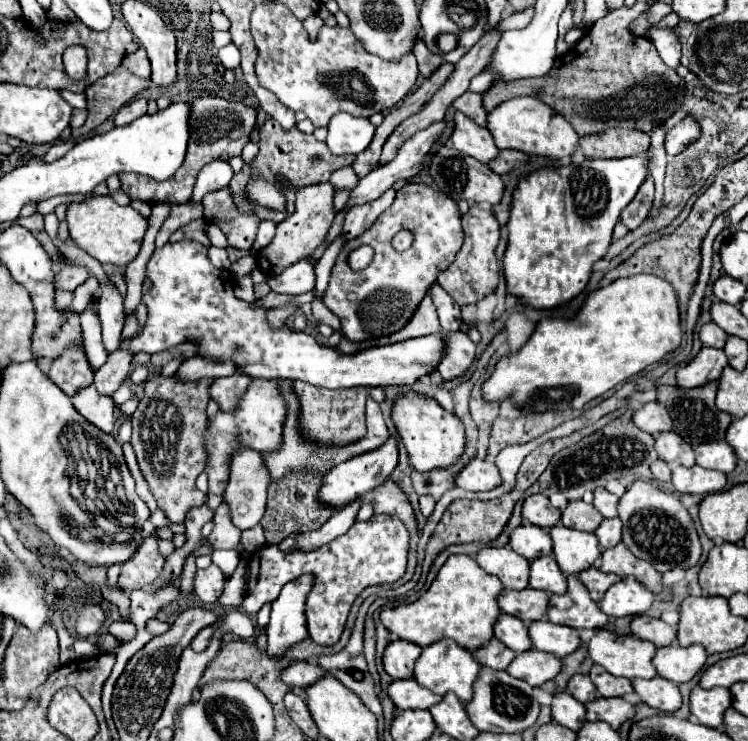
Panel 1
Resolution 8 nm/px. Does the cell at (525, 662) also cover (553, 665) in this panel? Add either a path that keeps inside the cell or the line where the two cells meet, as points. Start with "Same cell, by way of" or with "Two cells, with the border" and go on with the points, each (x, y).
Same cell, by way of (539, 673)

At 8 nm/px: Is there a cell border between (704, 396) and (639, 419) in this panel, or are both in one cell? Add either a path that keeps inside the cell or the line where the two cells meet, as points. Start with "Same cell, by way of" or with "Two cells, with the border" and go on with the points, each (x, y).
Two cells, with the border (656, 401), (664, 405), (664, 407), (668, 409), (668, 411), (670, 412), (670, 417), (672, 417), (673, 421), (673, 431)

